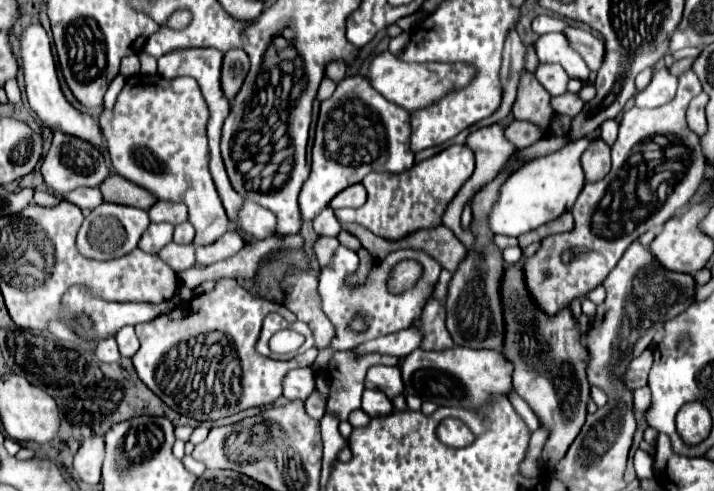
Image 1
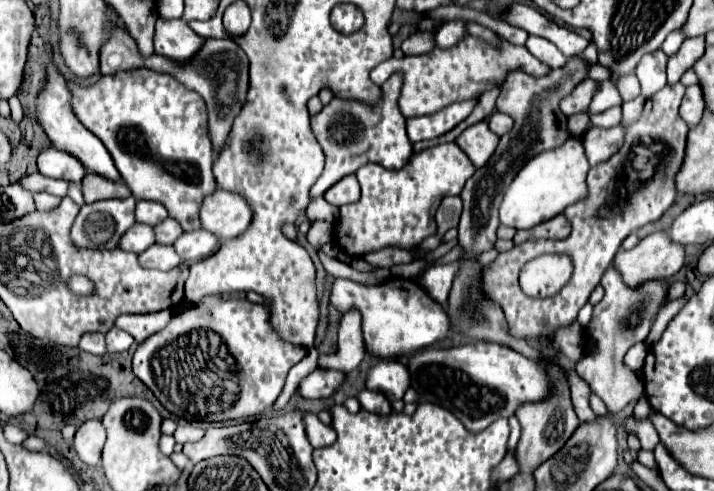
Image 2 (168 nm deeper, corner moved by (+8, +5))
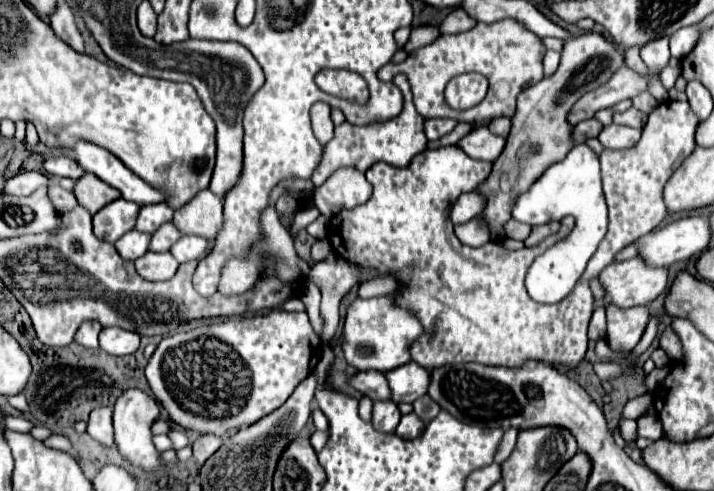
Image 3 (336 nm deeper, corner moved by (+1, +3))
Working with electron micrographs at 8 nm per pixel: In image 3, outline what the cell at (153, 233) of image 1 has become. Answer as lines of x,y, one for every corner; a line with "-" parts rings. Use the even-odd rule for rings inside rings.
131,231
127,235
123,235
117,243
115,249
119,251
119,255
123,255
129,261
135,261
139,257
143,257
149,251
149,243
151,243
151,235
149,233
139,233
139,231

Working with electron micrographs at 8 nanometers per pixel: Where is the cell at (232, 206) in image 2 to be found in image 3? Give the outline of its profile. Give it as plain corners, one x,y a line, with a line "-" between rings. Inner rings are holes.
205,189
179,211
175,211
173,223
183,235
201,235
209,241
215,241
223,229
223,217
223,199
211,193
211,189

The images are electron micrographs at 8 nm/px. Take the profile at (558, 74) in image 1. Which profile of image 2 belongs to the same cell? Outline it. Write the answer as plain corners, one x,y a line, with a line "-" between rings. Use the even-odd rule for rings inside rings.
468,35
466,39
462,39
450,49
434,47
430,53
424,53
424,55
402,57
402,59
392,57
388,61
382,61
378,67
372,69
370,79
376,85
382,85
392,73
402,71
404,85
402,85
398,105
406,117
416,117
416,115
432,115
458,101
480,99
482,93
494,89
496,85
502,85
506,81
508,71
518,71
518,69
534,77
546,75
550,71
550,67
540,63
526,47
512,45
504,39
500,39
498,47
492,47
484,39

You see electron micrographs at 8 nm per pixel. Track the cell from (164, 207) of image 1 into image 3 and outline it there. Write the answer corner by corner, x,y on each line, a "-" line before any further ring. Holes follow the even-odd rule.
165,203
145,205
139,211
135,229
143,231
143,233
155,233
163,223
167,223
171,219
173,219
173,209
169,205
165,205

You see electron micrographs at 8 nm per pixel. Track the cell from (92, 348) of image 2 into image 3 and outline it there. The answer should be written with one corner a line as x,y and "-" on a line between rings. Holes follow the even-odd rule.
83,323
75,335
75,341
83,347
89,349
99,349
99,333
101,333
101,325
99,323

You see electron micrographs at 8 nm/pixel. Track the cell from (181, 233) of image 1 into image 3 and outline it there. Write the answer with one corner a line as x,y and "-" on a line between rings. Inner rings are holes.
169,221
167,225
161,225
155,233
153,233
153,239
151,239
151,251
169,251
171,245
175,241
179,241
181,237
181,231

